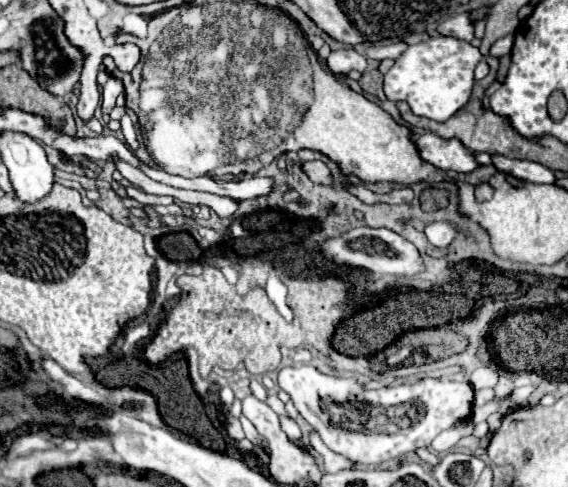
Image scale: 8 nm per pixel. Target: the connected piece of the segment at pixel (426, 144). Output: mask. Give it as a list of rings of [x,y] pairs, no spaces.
[[[427,132],[415,140],[417,152],[421,160],[429,162],[439,170],[455,170],[455,172],[471,172],[477,168],[473,154],[455,138],[445,140],[433,132]]]

